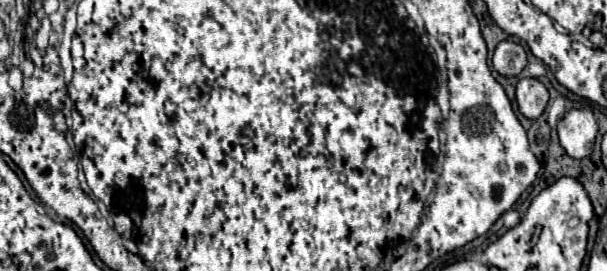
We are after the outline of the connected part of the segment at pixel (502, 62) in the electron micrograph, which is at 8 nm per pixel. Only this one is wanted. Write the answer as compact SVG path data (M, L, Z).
M504 40L496 46L492 56L492 66L502 76L518 76L526 66L526 52L522 44Z

